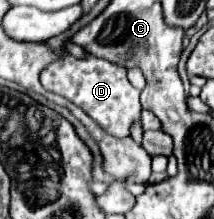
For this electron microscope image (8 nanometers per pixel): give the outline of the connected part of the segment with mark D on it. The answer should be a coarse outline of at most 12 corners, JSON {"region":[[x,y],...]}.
{"region":[[65,54],[41,72],[105,132],[131,136],[139,90],[123,66]]}

